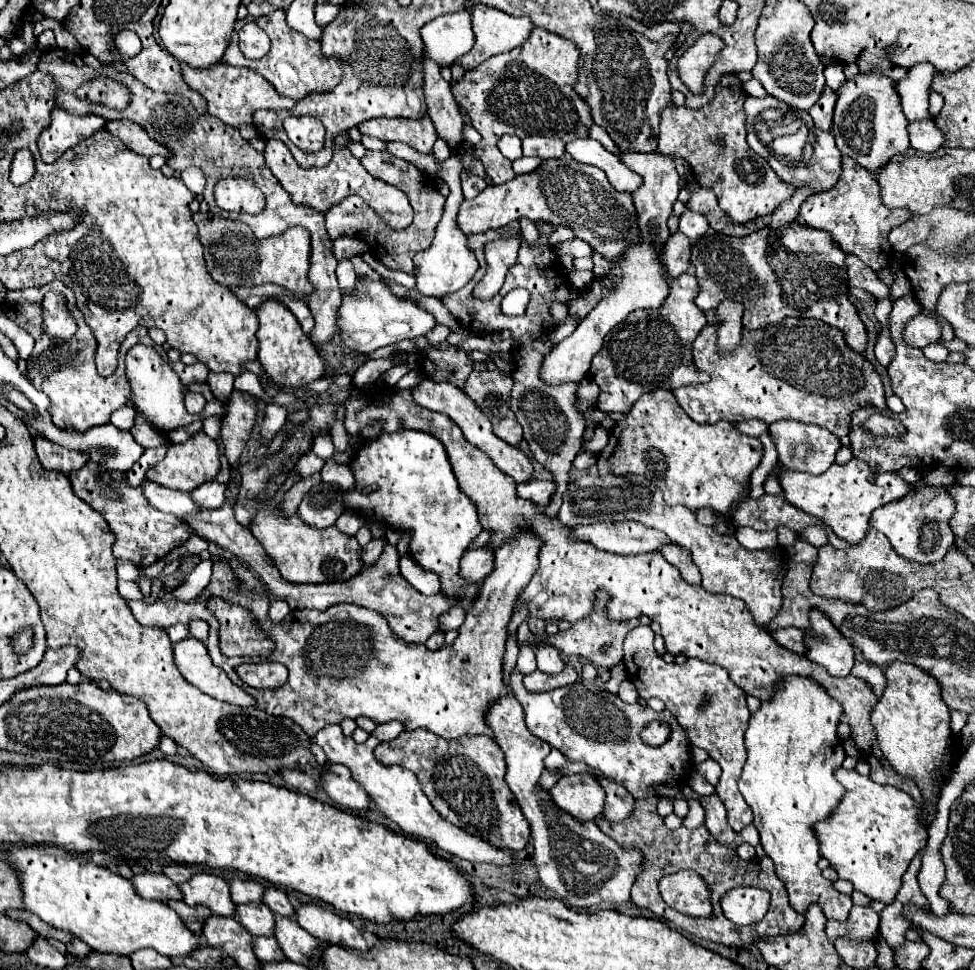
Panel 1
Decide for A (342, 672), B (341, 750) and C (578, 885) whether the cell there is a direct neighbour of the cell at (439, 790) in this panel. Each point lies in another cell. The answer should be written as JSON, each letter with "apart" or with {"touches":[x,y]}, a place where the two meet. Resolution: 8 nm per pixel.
{"A":{"touches":[448,738]},"B":{"touches":[433,805]},"C":{"touches":[511,790]}}

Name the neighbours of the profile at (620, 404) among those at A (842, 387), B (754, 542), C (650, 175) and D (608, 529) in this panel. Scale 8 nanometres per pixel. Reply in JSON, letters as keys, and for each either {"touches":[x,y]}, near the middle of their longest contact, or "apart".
{"A":{"touches":[696,365]},"B":"apart","C":{"touches":[624,320]},"D":"apart"}

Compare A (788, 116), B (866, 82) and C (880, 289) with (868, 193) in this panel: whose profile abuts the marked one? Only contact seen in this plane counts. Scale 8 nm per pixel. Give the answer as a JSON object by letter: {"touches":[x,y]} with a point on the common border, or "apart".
{"A":{"touches":[835,181]},"B":{"touches":[860,164]},"C":{"touches":[863,262]}}

